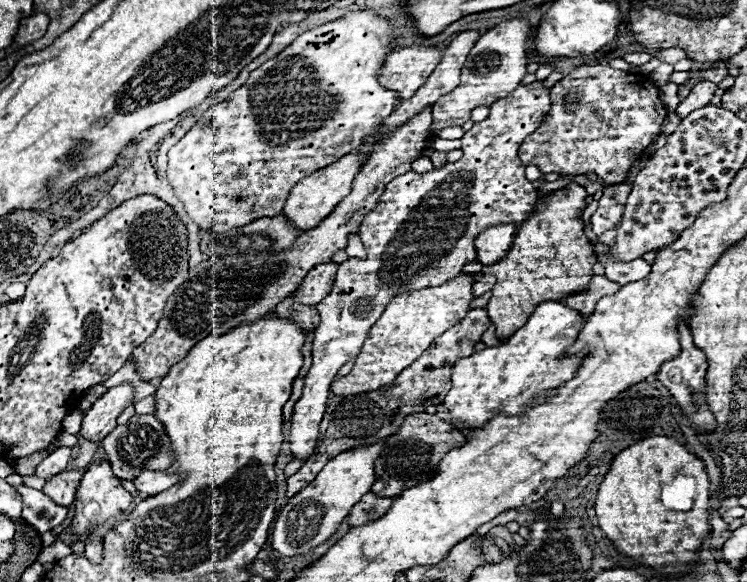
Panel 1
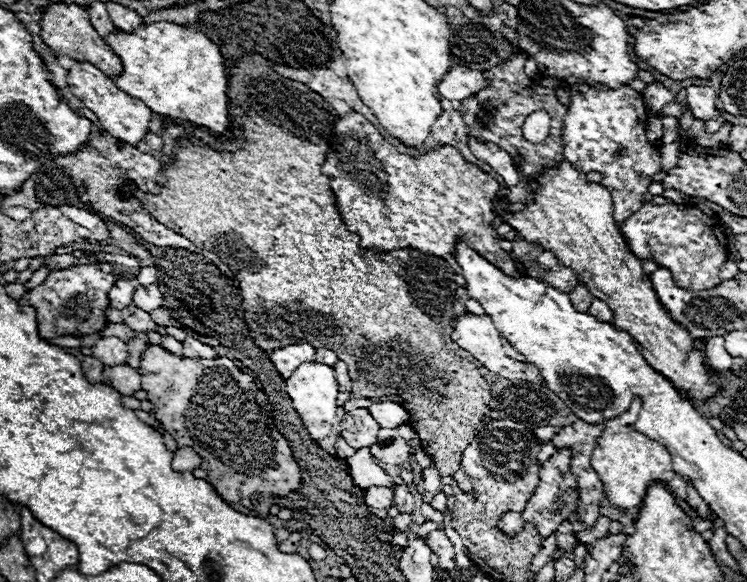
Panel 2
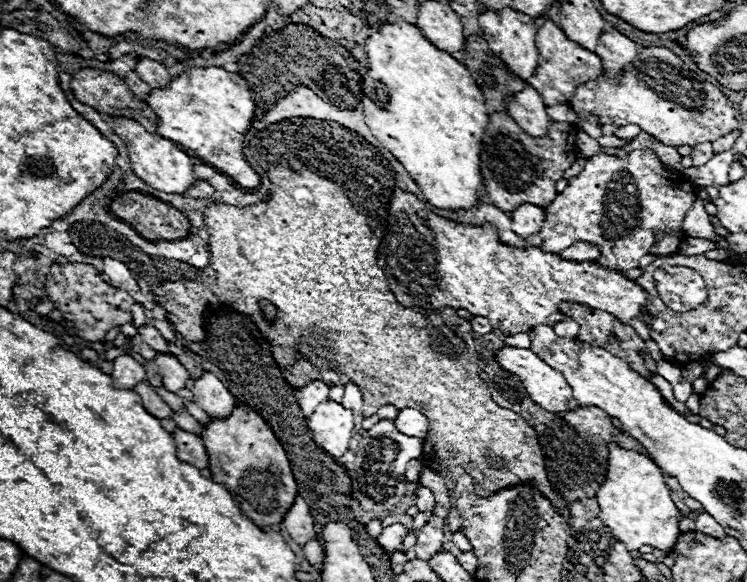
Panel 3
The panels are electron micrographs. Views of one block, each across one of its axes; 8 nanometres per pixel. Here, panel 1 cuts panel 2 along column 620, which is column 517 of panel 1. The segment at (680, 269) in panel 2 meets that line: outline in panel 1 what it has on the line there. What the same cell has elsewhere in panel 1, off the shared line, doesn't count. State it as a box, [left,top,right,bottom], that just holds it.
[476,224,520,266]

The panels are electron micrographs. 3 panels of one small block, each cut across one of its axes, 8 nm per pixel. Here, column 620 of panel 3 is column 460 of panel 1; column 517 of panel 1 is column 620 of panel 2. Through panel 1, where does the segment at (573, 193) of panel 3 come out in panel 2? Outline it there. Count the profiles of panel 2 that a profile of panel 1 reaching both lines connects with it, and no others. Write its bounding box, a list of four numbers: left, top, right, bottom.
[562,86,662,222]

